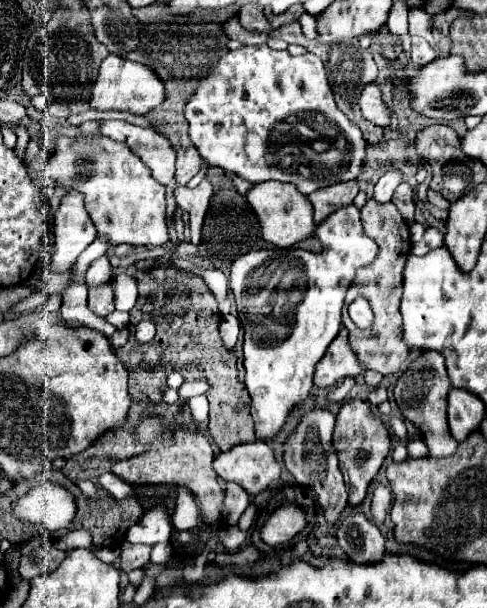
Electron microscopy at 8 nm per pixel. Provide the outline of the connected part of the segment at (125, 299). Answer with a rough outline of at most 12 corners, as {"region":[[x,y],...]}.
{"region":[[120,272],[112,280],[116,310],[130,312],[136,280]]}

